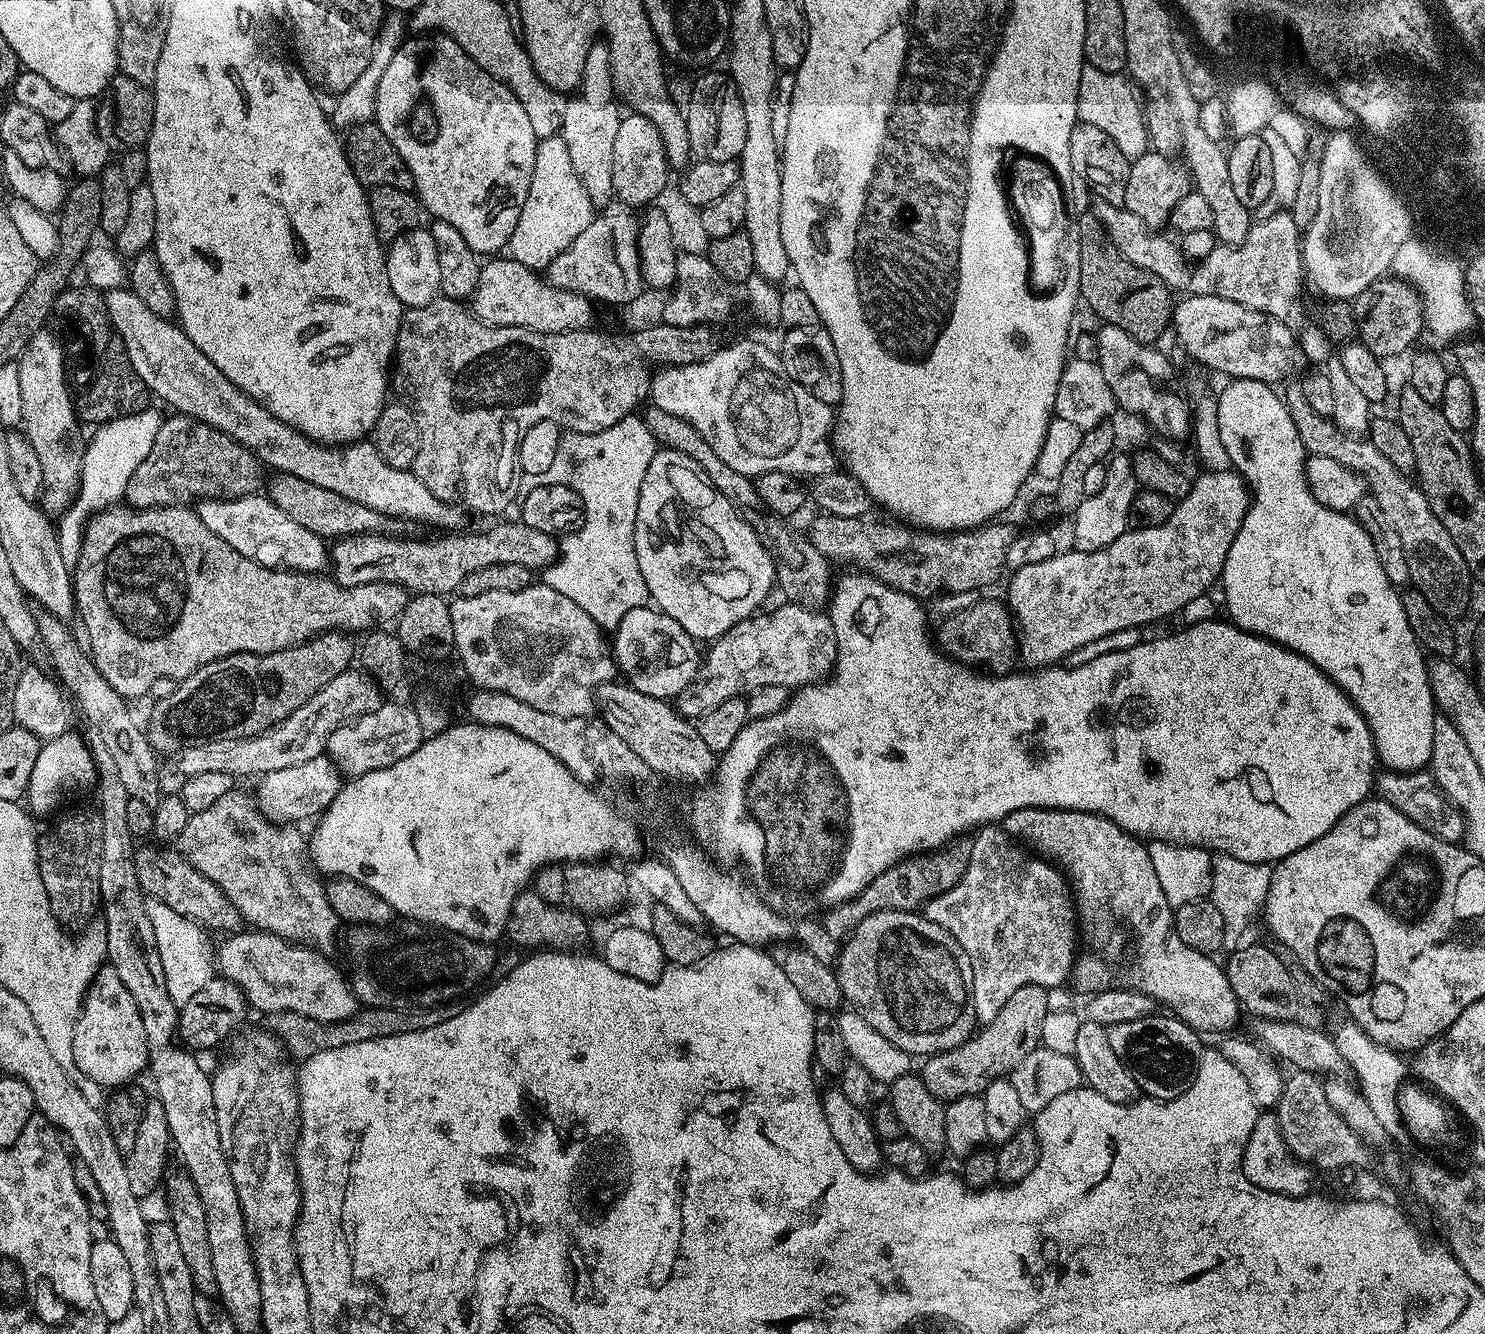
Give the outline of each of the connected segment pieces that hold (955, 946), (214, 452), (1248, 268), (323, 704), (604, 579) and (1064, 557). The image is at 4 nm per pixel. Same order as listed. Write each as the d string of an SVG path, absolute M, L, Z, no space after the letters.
M891 908L890 910L870 914L870 918L862 918L862 922L858 922L858 926L850 933L847 940L843 941L834 969L838 986L841 987L841 994L847 1007L860 1014L878 1034L882 1034L882 1037L892 1042L899 1050L908 1052L912 1058L918 1058L918 1056L920 1056L919 1058L927 1058L936 1055L937 1052L945 1052L951 1048L962 1046L967 1040L972 1039L977 1031L978 1021L976 1010L972 1005L972 990L970 987L972 982L970 958L966 954L966 950L962 950L962 946L946 929L938 926L938 922L930 922L919 911Z
M179 414L165 415L160 421L160 429L154 438L154 446L150 454L134 470L130 482L124 491L124 500L133 508L170 508L176 504L188 504L202 500L237 500L243 496L255 496L265 487L265 465L246 446L242 446L234 438L222 434L222 430L214 430L206 422L196 420L192 416Z
M1093 199L1091 215L1098 218L1106 234L1114 242L1118 254L1126 262L1134 262L1150 274L1158 274L1162 282L1173 293L1190 296L1221 296L1230 302L1241 303L1250 310L1261 311L1280 320L1289 328L1299 329L1304 320L1304 304L1300 301L1300 287L1305 287L1306 273L1302 255L1302 230L1294 226L1291 211L1276 212L1268 216L1264 224L1253 223L1248 236L1241 244L1217 243L1200 264L1191 264L1180 253L1176 244L1171 244L1159 231L1150 229L1142 218L1130 214L1130 210L1118 204L1107 204L1105 200Z
M353 666L338 674L331 682L326 682L314 698L307 700L294 714L290 714L280 724L270 730L259 732L245 740L215 740L196 747L184 748L175 757L176 768L181 777L194 774L210 774L218 770L234 778L253 776L259 778L274 770L287 770L289 766L302 766L314 758L325 755L326 745L333 731L345 722L355 721L359 716L378 710L382 703L382 689L367 672Z
M636 414L622 418L614 426L604 428L601 432L580 434L575 439L576 441L572 444L572 456L576 459L576 469L572 472L570 486L582 498L582 502L584 503L584 521L577 532L570 532L559 541L556 561L550 567L543 569L542 583L554 590L558 590L558 594L566 594L566 598L570 598L570 602L578 602L578 606L582 606L582 610L586 610L586 614L590 614L590 618L594 618L594 622L598 622L601 628L614 630L622 622L622 618L626 618L626 614L630 610L643 608L650 600L648 587L642 578L642 570L638 570L638 558L634 550L634 526L636 525L636 515L638 514L638 494L642 490L642 478L646 478L646 469L650 466L650 462L658 450L658 443L643 419Z
M1208 470L1203 474L1191 481L1185 497L1175 501L1170 518L1162 526L1129 527L1102 550L1060 550L1044 562L1022 566L1011 573L1006 603L1018 629L1019 659L1024 659L1029 669L1059 665L1082 646L1098 642L1098 638L1139 629L1139 624L1152 624L1175 612L1183 613L1187 604L1204 596L1207 588L1223 577L1226 554L1230 554L1230 546L1248 513L1250 489L1235 470Z

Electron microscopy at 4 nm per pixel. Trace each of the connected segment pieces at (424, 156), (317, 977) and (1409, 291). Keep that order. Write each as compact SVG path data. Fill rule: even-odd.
M416 34L413 35L413 40L411 38L405 39L401 47L394 54L394 58L391 59L390 64L383 71L382 80L378 83L377 90L377 102L376 102L376 115L374 123L380 127L382 134L386 134L386 138L391 142L392 148L398 150L398 154L402 158L402 162L406 162L406 166L410 170L412 175L412 183L414 185L415 195L418 197L423 211L425 213L429 212L429 217L432 220L441 220L442 222L450 222L450 226L454 226L454 230L458 230L458 234L462 234L462 238L466 238L466 246L470 246L470 250L474 250L477 254L485 254L484 252L492 252L488 254L496 254L499 250L507 249L508 239L510 234L514 234L514 226L518 226L518 214L522 214L522 206L526 202L526 194L530 190L530 178L534 174L534 154L536 153L537 139L534 134L534 130L530 127L530 122L526 115L526 110L522 110L522 102L518 102L518 98L514 98L511 88L507 88L502 82L498 82L490 74L486 74L479 68L479 66L472 60L467 54L462 50L462 46L458 46L458 42L454 42L449 36L443 34Z
M240 930L229 935L228 940L218 948L218 972L225 980L231 984L237 984L248 999L249 1005L256 1008L263 1014L274 1012L293 1012L302 1014L306 1018L314 1018L323 1024L333 1024L342 1022L350 1018L358 1011L358 1001L352 993L352 985L334 968L328 961L322 960L317 951L298 944L283 940L281 936L275 936L269 932L259 930Z
M1381 278L1356 295L1350 307L1356 319L1356 335L1375 356L1402 354L1425 331L1424 302L1419 292L1403 278Z

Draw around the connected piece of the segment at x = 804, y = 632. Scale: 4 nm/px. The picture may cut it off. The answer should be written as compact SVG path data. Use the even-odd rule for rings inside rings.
M794 603L782 604L768 617L763 614L751 616L711 641L709 648L712 649L703 657L690 686L675 697L674 707L680 715L687 718L705 716L711 708L722 706L722 702L730 702L735 696L747 698L764 686L799 690L805 684L823 681L833 671L836 636L831 615Z

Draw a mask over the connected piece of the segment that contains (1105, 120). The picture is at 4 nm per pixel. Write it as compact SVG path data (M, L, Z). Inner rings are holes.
M1085 66L1082 70L1082 78L1078 82L1076 103L1077 121L1098 126L1098 130L1110 134L1110 138L1114 138L1114 146L1118 146L1118 150L1122 150L1122 154L1126 154L1130 162L1150 148L1148 131L1144 125L1144 109L1141 101L1136 101L1135 91L1137 92L1137 89L1127 75Z

